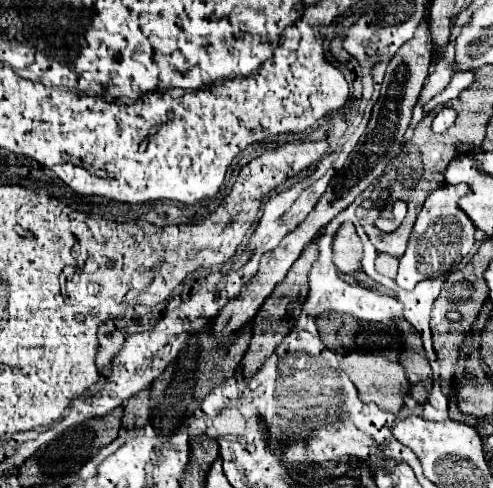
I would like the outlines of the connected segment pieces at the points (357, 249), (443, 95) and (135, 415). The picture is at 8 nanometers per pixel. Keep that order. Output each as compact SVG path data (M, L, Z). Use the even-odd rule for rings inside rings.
M344 222L334 240L332 240L332 258L340 272L354 274L360 270L360 256L362 256L362 242L354 230L352 222Z
M456 72L456 74L452 76L450 84L446 86L446 90L442 90L440 94L436 94L430 102L426 102L426 104L422 106L424 114L432 112L438 104L446 104L448 100L456 98L456 96L458 96L458 92L462 92L464 88L468 88L468 86L472 84L472 80L474 80L474 72Z
M144 388L144 390L136 392L134 396L130 396L124 402L124 418L122 418L122 424L126 428L144 426L148 422L148 414L150 414L150 390Z

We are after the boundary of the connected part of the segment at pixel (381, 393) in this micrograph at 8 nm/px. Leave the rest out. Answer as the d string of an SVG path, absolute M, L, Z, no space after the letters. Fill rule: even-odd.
M352 352L340 358L340 368L354 382L362 402L376 402L382 410L390 410L390 412L398 412L400 406L404 404L404 394L410 390L410 384L404 374L404 368L398 362L390 362L378 354Z

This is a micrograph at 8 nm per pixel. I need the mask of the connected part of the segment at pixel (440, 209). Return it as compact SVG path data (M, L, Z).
M458 184L458 186L440 186L426 198L426 202L418 214L418 220L414 224L414 230L410 234L408 248L406 248L404 256L400 258L400 268L398 268L398 276L396 276L396 284L400 288L412 290L424 278L446 276L470 252L470 248L474 244L476 228L472 226L468 216L458 208L458 200L464 194L468 194L468 186Z

